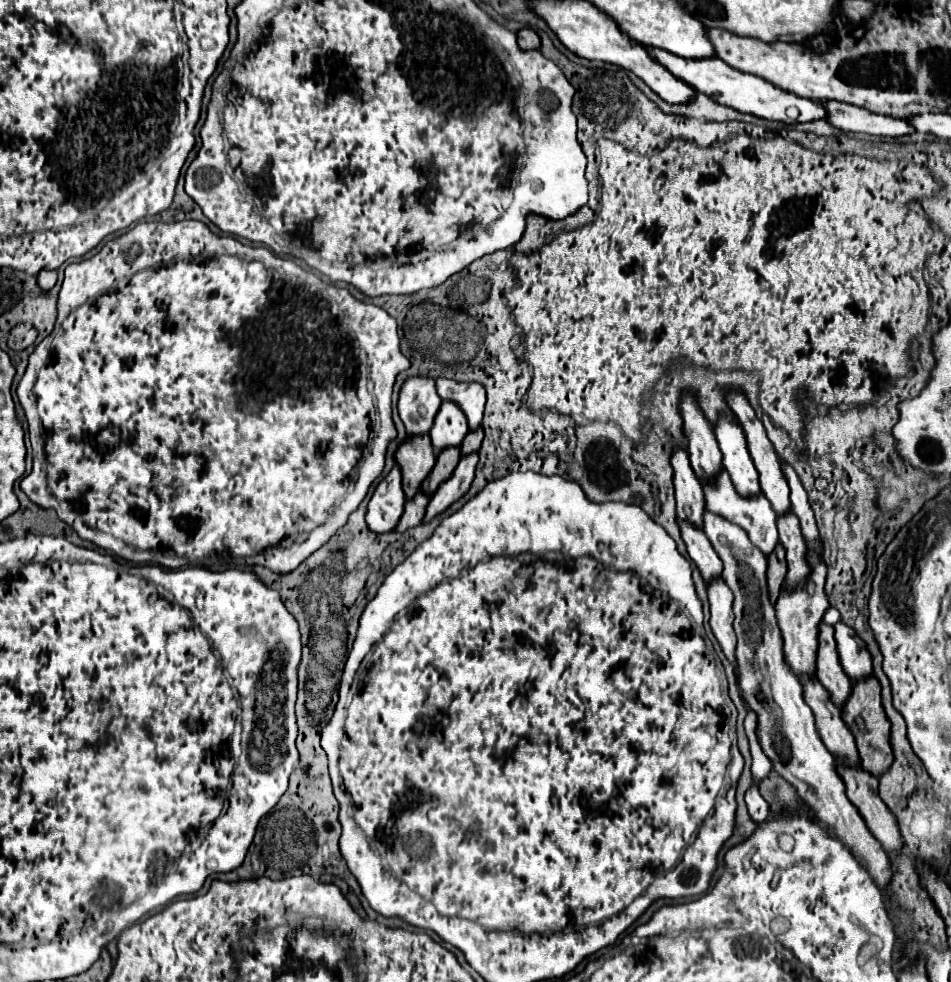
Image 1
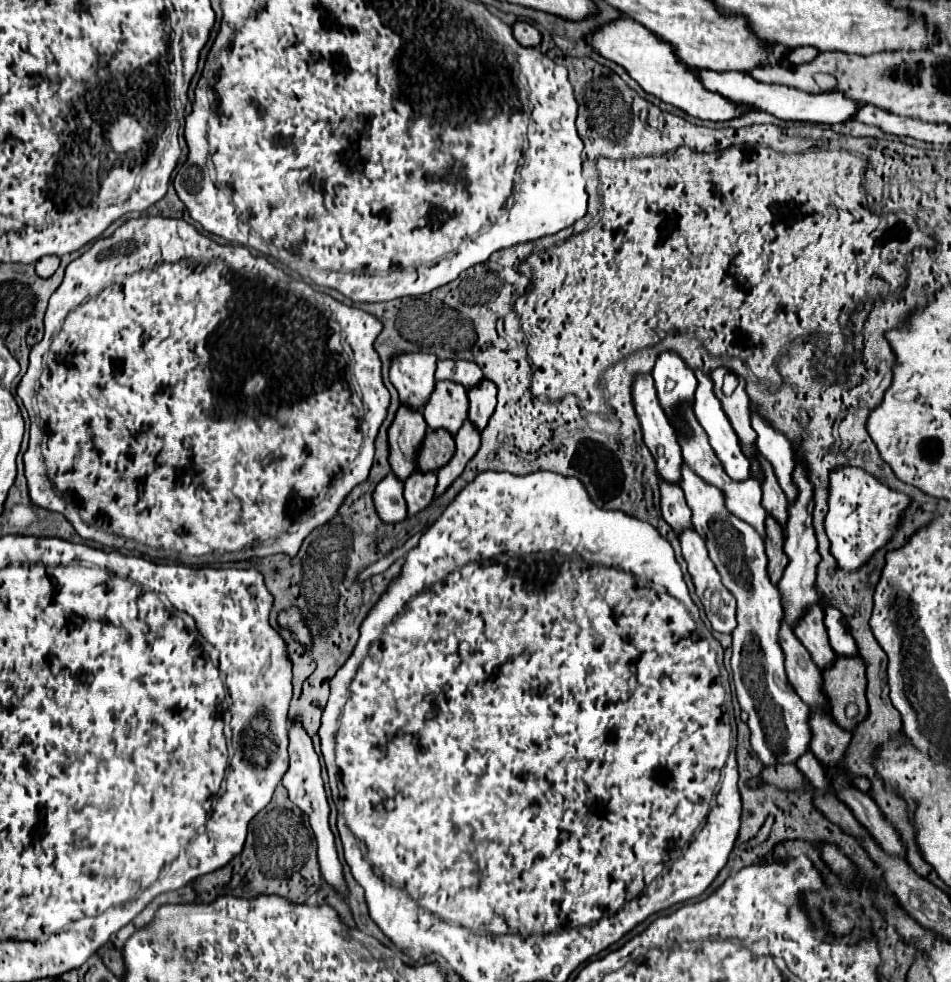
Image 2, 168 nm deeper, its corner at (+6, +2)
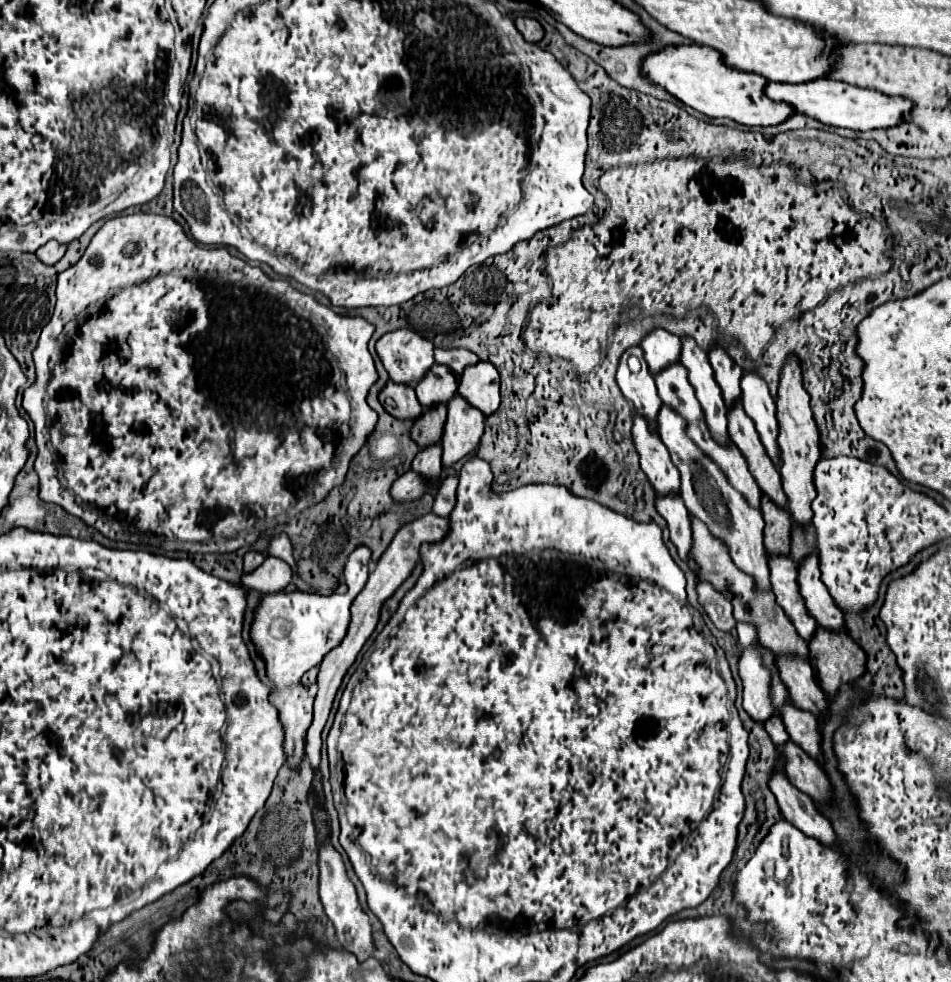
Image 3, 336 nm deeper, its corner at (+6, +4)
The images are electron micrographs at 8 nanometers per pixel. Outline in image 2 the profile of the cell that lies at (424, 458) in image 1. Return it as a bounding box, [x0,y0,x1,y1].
[388,406,428,480]

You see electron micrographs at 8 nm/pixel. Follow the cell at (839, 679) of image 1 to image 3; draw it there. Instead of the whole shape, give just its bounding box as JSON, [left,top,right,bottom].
[768,556,818,642]

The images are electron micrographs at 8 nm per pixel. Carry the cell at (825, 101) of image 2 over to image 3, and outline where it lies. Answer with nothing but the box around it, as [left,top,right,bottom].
[766,78,912,130]

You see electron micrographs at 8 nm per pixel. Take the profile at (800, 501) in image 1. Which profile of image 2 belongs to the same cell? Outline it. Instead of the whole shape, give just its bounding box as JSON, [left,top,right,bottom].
[752,408,798,502]

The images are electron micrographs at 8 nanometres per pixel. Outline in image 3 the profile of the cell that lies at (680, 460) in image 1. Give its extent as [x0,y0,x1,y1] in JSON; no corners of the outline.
[616,346,662,428]

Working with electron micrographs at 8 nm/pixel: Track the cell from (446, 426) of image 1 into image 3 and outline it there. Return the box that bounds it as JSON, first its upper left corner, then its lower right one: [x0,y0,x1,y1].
[414,364,458,408]

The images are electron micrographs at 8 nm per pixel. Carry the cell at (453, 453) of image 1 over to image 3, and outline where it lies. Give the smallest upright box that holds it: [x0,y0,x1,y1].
[410,404,446,448]

